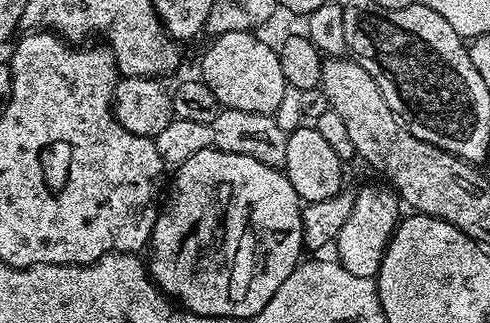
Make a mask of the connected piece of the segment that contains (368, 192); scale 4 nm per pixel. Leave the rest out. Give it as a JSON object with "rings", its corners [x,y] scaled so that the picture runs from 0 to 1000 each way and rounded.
{"rings":[[[751,573],[724,594],[720,653],[682,743],[682,768],[690,777],[688,805],[706,839],[737,861],[769,854],[788,768],[816,693],[816,641],[812,604],[790,576]]]}

